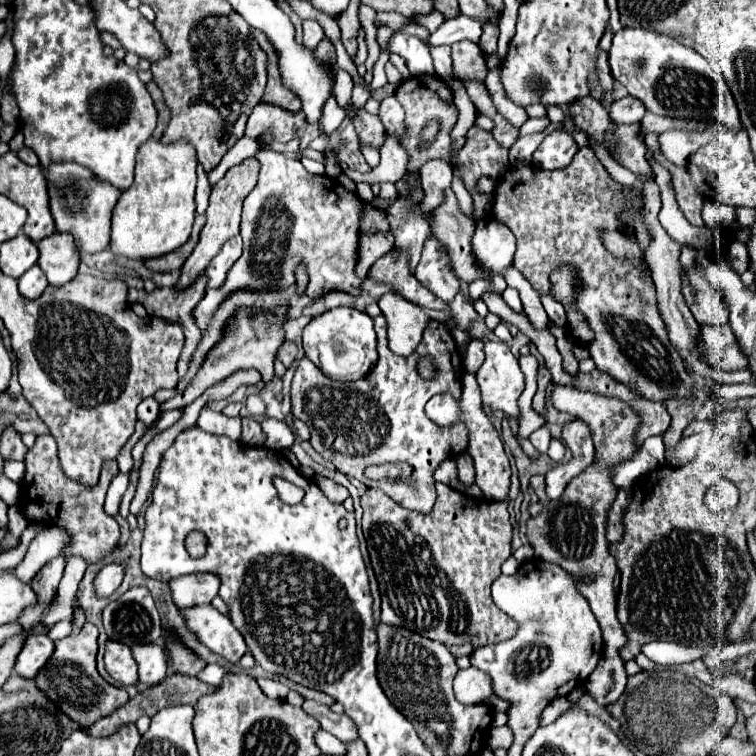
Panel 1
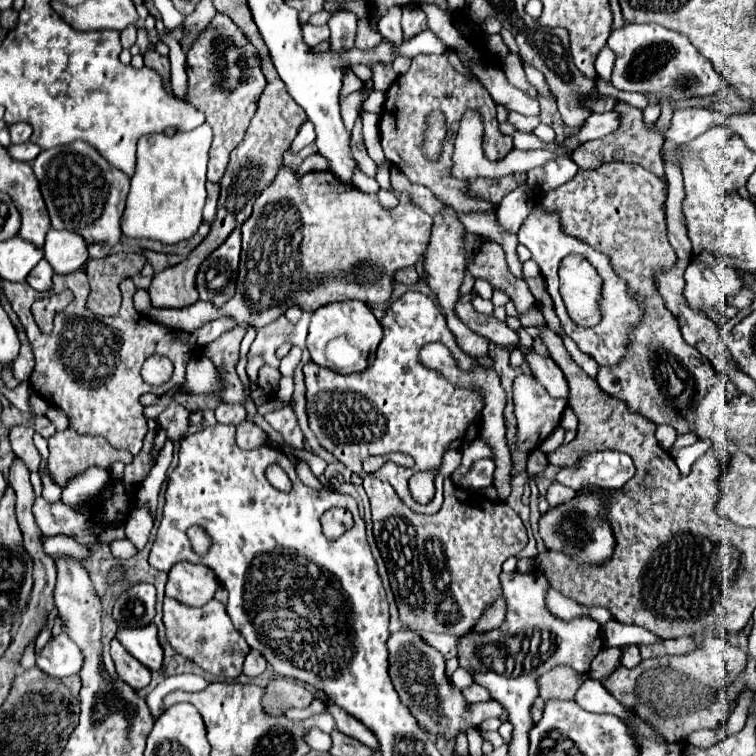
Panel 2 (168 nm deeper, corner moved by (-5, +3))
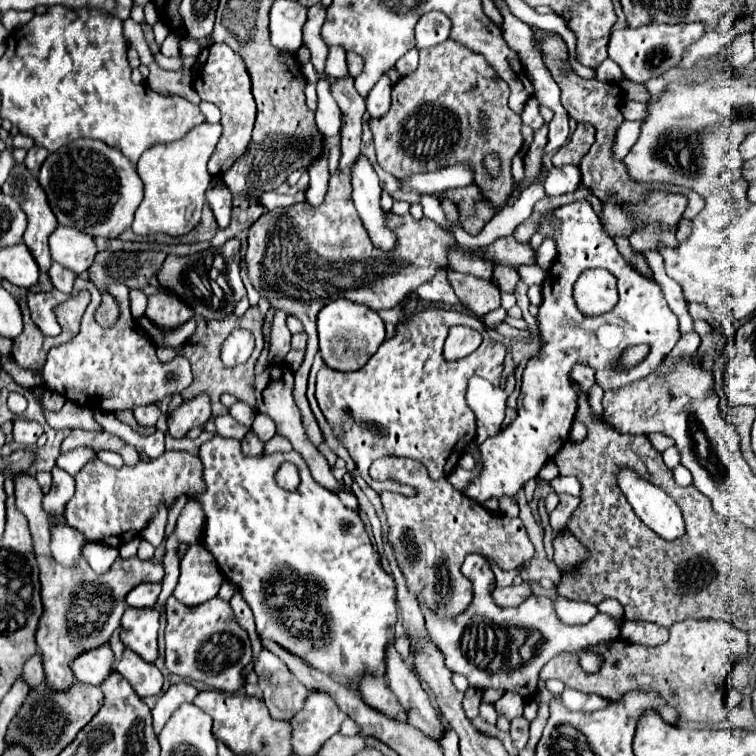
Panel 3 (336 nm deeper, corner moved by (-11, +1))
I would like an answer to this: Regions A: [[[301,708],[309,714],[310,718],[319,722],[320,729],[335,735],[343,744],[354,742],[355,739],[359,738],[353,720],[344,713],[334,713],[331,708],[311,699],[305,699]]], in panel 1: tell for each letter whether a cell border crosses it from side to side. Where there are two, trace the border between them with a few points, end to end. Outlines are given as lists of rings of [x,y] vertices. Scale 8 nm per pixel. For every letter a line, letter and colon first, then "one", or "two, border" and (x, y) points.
A: one

